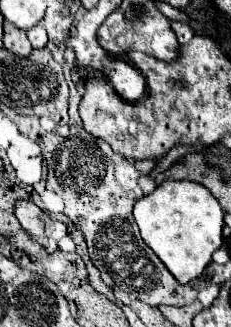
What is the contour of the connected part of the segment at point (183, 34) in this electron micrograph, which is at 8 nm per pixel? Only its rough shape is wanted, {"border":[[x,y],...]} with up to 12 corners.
{"border":[[172,22],[176,38],[180,44],[186,44],[194,36],[188,24]]}

